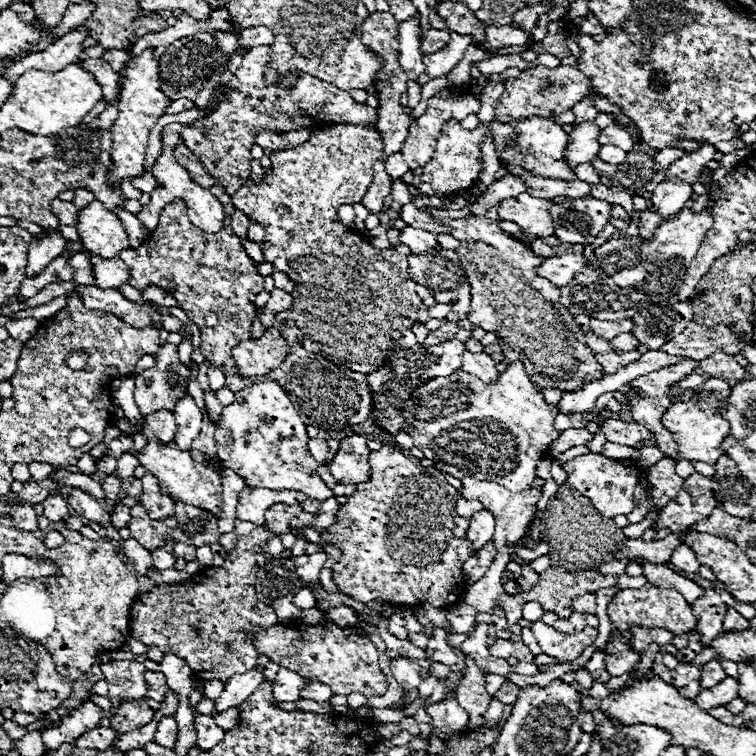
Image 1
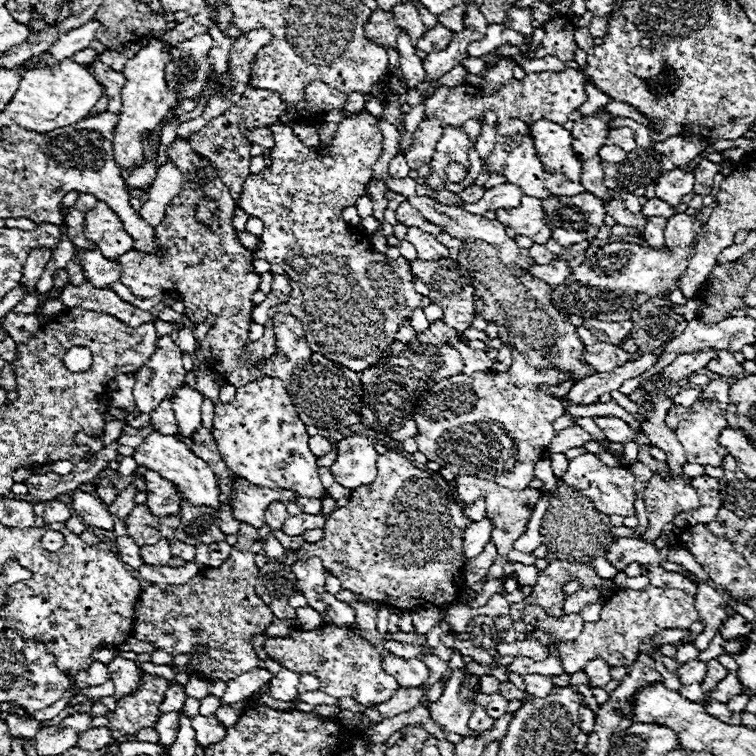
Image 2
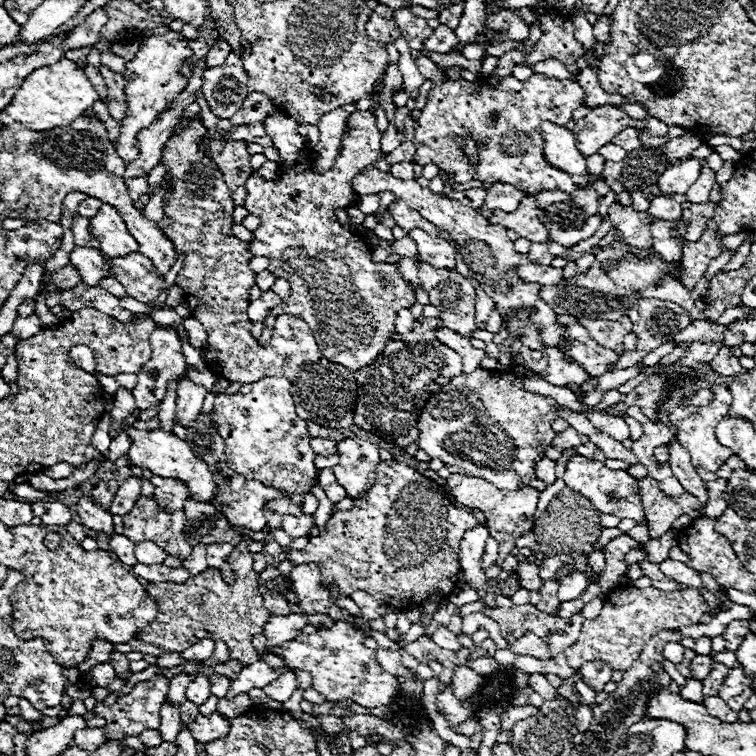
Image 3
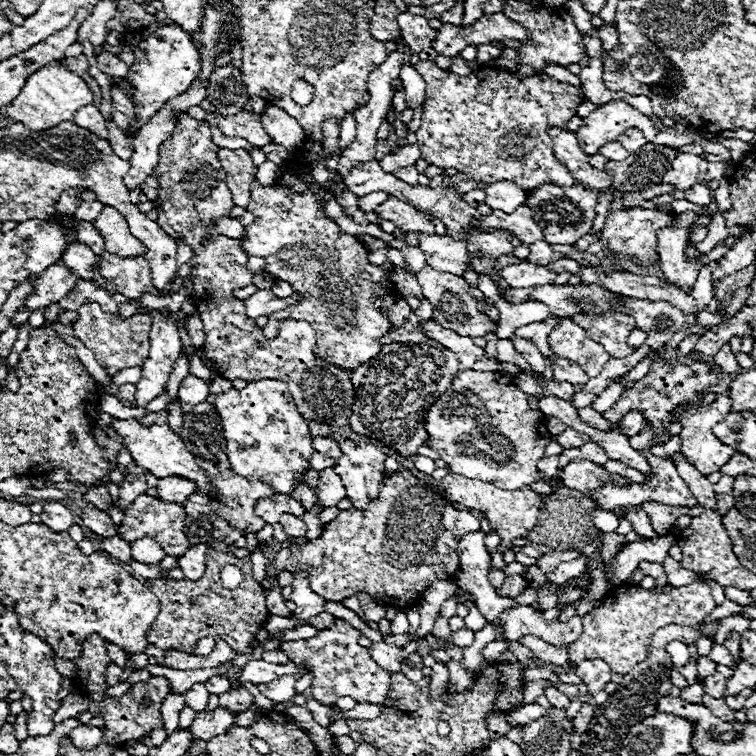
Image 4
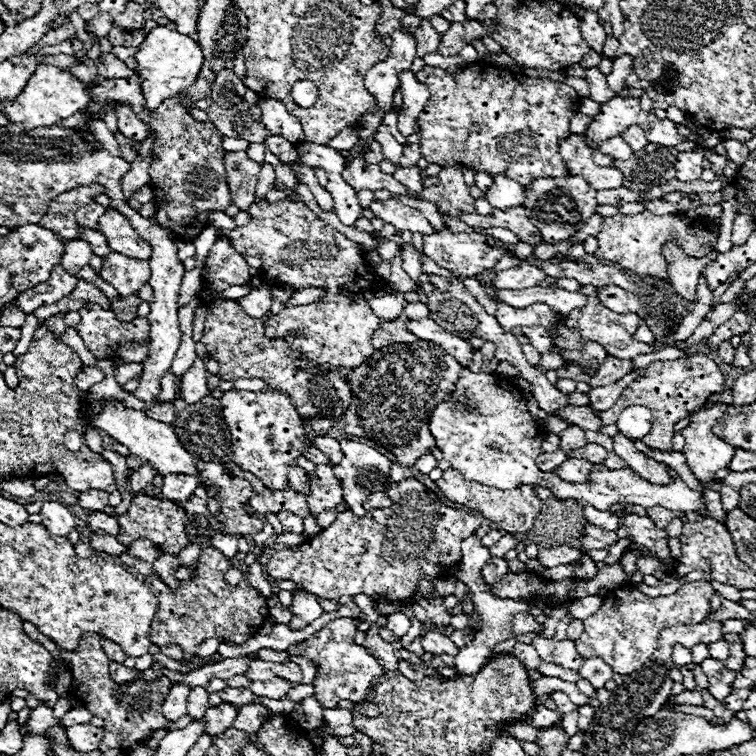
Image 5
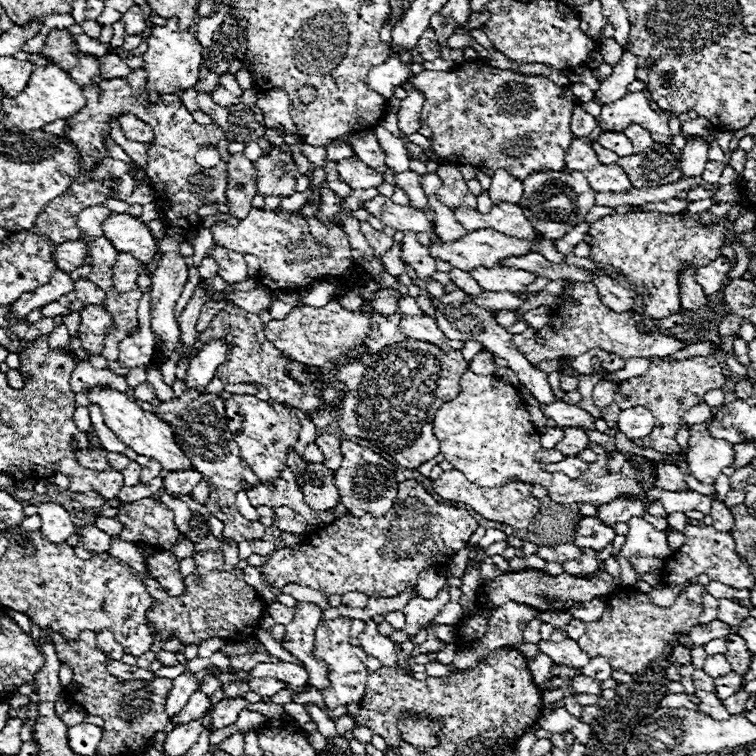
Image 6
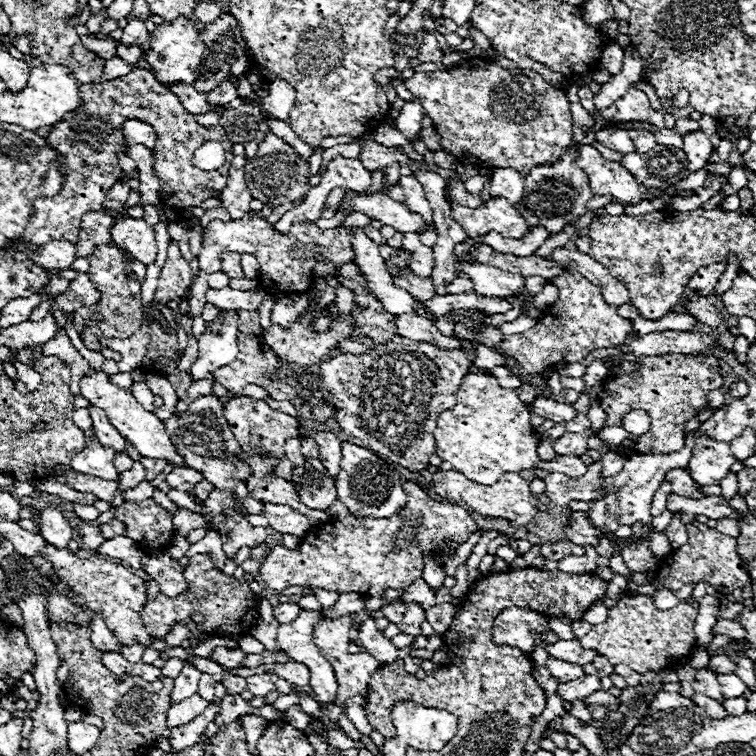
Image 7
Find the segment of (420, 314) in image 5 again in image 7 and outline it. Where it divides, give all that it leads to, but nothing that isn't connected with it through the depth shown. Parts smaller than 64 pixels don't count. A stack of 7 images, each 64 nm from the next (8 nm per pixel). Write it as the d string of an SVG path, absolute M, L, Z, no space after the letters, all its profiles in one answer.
M354 228L354 252L354 264L366 278L366 290L382 304L382 308L394 316L414 312L412 296L404 288L394 286L382 264L382 256L378 254L378 246L360 228Z

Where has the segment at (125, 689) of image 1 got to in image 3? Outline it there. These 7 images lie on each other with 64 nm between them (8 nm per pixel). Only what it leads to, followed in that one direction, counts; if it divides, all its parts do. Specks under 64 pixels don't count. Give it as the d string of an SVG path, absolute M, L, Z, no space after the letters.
M112 650L110 652L110 664L114 666L114 670L118 672L118 676L122 676L124 672L130 672L130 660L126 658L126 654L122 654L122 652L118 652L118 650Z

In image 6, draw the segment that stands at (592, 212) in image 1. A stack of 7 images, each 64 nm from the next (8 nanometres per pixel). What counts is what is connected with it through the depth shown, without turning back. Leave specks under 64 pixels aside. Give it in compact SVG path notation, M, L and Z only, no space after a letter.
M562 168L560 172L534 172L530 178L524 180L524 198L522 208L524 214L530 218L530 224L550 240L560 240L564 234L568 234L576 224L584 222L584 216L594 206L596 192L588 186L588 182L574 182L574 172Z

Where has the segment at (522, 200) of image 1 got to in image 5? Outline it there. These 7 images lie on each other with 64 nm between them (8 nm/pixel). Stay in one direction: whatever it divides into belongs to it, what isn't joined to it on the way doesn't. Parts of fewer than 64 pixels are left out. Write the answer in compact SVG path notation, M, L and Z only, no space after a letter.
M514 206L510 210L498 210L494 208L492 214L480 216L480 214L458 214L458 220L472 228L506 228L518 236L520 242L526 244L538 244L542 242L542 236L538 228L528 220L526 208Z

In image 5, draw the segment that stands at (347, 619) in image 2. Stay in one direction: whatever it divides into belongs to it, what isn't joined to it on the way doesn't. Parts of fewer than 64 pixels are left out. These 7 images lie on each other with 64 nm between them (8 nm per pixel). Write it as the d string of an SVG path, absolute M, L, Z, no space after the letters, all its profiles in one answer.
M308 592L294 594L294 598L292 598L292 622L288 626L292 630L302 630L310 622L314 622L320 614L322 614L322 606L318 604L318 600L312 594L308 594Z

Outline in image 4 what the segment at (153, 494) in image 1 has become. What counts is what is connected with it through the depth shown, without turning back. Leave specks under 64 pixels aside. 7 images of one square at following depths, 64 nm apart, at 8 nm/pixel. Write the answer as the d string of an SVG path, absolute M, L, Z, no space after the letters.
M168 476L168 478L160 478L158 484L158 498L164 502L176 502L176 504L184 504L188 500L190 494L196 492L196 484L186 480L186 478L178 478L178 476Z

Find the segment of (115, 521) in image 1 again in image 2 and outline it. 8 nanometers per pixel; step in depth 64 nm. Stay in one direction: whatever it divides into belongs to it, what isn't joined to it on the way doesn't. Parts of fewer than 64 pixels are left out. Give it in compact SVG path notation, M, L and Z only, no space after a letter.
M134 484L126 486L124 490L120 490L120 494L116 496L116 500L108 506L110 514L114 514L114 516L118 516L118 518L126 518L126 516L132 512L132 508L136 506L136 502L134 502L134 496L136 496L136 494L138 494L138 490L136 490Z

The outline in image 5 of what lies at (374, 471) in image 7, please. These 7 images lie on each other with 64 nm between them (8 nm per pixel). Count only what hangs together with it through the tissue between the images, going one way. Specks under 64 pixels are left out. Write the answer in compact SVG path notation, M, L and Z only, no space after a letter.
M340 440L344 458L338 466L334 466L336 478L342 482L342 492L344 492L344 502L348 504L348 510L352 510L356 516L364 516L368 510L374 508L388 508L390 500L384 494L390 478L390 460L376 452L370 446L364 446L360 442L352 440Z

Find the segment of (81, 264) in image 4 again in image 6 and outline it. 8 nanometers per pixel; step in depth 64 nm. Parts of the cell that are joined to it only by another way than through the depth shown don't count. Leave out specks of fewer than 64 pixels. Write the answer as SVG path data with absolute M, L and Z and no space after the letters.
M78 240L78 242L62 242L56 244L54 252L52 252L52 260L56 262L56 266L64 272L72 272L80 266L80 260L86 258L86 242Z

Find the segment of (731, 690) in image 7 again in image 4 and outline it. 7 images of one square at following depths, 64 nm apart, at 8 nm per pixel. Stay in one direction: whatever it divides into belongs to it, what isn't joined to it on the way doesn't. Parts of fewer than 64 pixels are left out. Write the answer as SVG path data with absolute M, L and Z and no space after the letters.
M718 666L716 668L716 674L712 674L712 676L708 676L708 678L704 678L704 692L708 694L708 696L712 696L712 698L724 698L724 690L726 690L726 682L728 682L728 678L732 676L732 668L728 668L728 666Z

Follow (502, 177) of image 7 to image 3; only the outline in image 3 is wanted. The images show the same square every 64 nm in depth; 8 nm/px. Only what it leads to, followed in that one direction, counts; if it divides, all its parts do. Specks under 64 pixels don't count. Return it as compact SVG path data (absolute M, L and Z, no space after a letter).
M496 182L486 190L486 200L484 200L484 210L504 210L512 212L518 208L526 194L518 190L516 186L510 186L506 182Z

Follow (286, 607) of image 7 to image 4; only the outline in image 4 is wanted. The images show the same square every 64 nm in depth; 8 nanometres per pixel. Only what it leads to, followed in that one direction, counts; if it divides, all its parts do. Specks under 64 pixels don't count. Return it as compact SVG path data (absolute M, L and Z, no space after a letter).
M274 586L274 588L270 588L270 590L264 590L264 594L266 594L266 606L268 606L268 612L270 612L270 614L290 618L290 610L286 608L278 586Z

